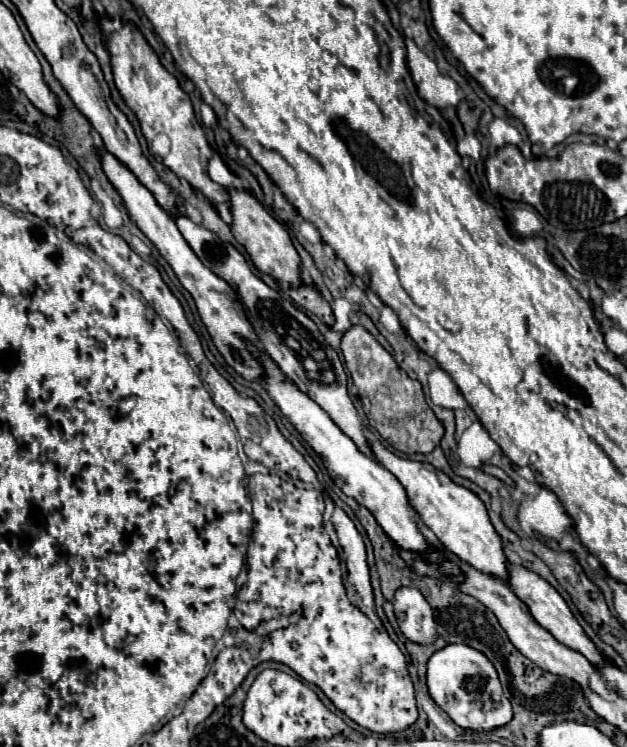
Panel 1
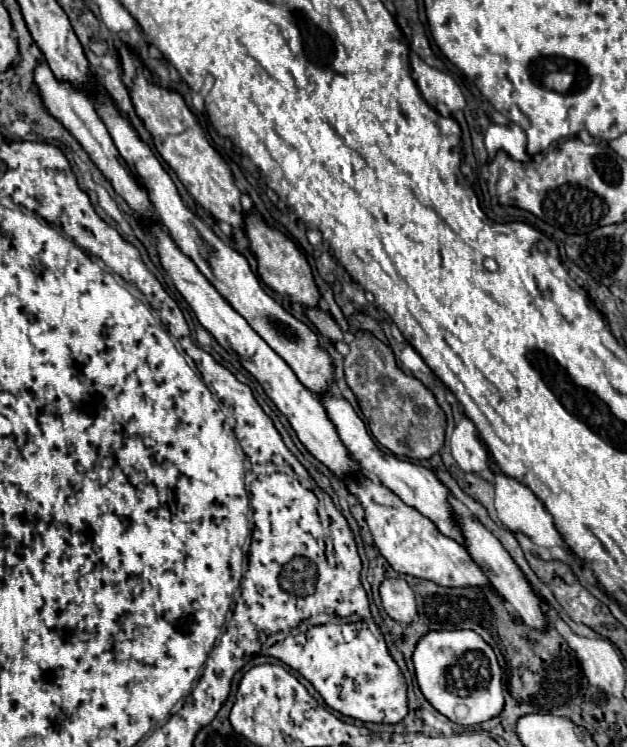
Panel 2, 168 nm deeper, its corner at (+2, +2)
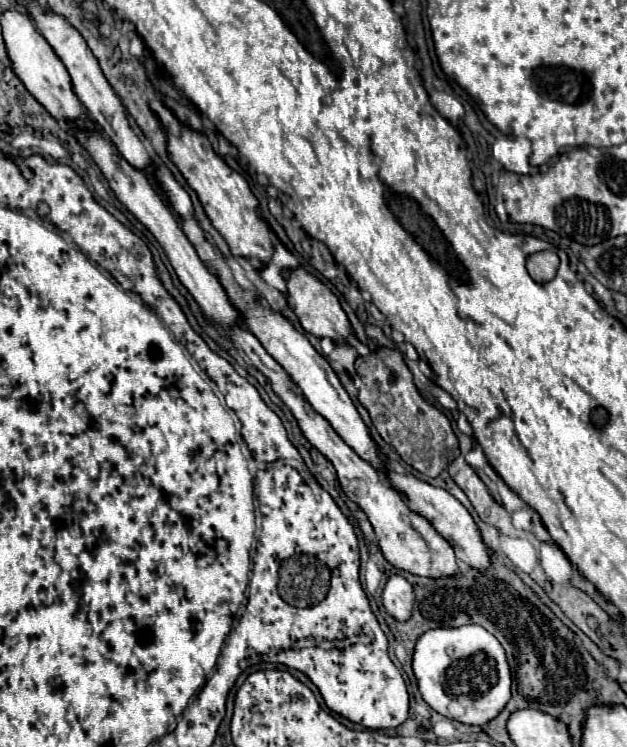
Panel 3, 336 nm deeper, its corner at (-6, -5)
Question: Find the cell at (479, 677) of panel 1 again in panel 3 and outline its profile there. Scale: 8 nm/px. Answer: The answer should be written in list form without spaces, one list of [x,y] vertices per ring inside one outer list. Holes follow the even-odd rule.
[[[477,624],[465,628],[435,628],[425,632],[415,646],[413,672],[423,700],[433,710],[469,726],[485,726],[507,706],[511,698],[511,670],[505,660],[505,650],[493,634]]]

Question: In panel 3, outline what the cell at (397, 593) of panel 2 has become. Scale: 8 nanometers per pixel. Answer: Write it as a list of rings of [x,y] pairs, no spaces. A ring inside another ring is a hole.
[[[391,576],[383,588],[383,606],[399,622],[407,622],[413,614],[413,588],[403,576]]]

